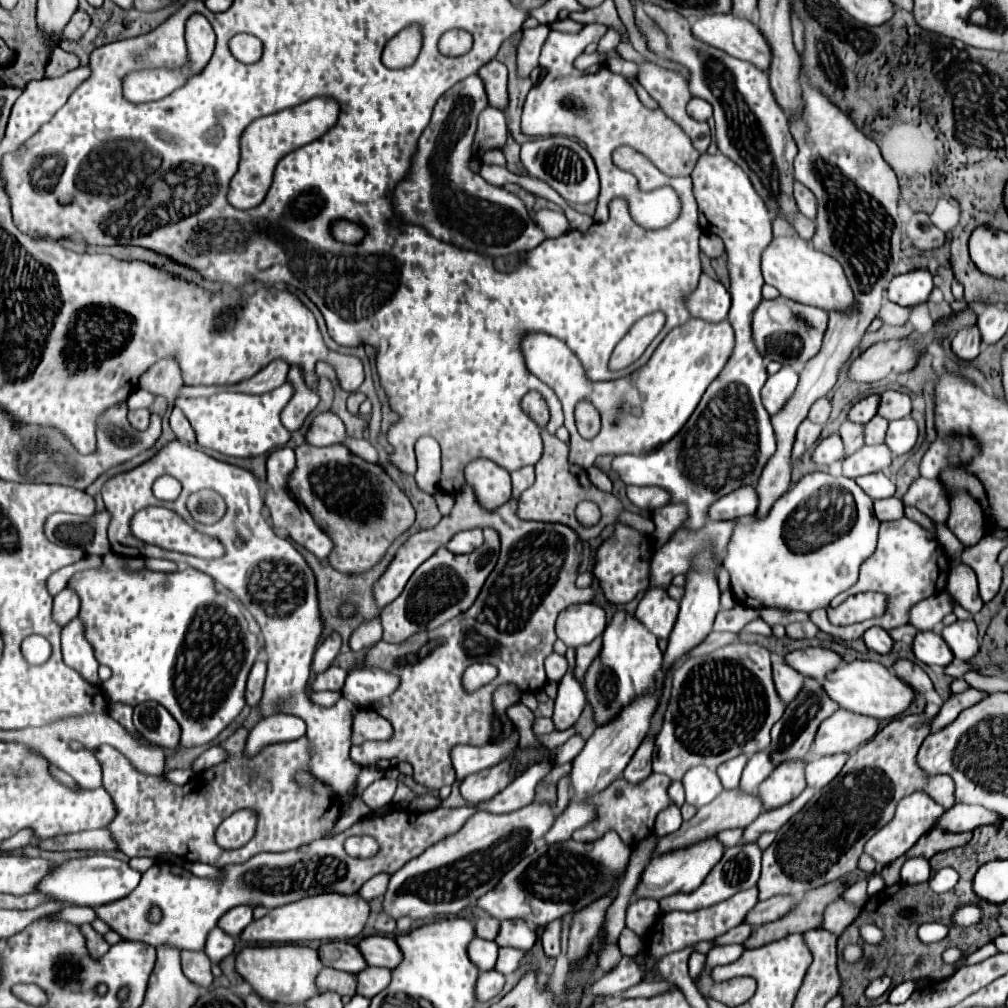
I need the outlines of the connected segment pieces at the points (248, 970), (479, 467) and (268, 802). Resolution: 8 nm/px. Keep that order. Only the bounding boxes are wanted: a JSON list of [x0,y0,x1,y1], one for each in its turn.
[[236,945,322,1005],[464,459,512,511],[96,727,340,867]]

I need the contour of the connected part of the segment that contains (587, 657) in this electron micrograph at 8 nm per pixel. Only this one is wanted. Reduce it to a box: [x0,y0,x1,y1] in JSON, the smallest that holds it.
[574,637,602,683]

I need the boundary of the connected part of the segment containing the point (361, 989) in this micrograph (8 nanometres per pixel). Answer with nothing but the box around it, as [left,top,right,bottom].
[356,967,392,999]

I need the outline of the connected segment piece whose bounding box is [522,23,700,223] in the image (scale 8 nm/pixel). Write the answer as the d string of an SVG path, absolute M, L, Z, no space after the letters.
M590 23L584 25L580 33L548 35L540 53L540 67L546 69L546 77L530 89L522 121L522 133L526 135L566 135L576 137L586 145L588 153L596 161L602 185L594 213L596 223L608 221L608 203L614 197L630 197L630 191L636 191L636 177L614 165L614 149L628 145L646 155L660 171L670 177L688 177L700 157L698 149L692 145L692 139L682 131L682 127L672 121L662 111L662 107L648 109L622 75L604 75L610 71L606 65L590 67L590 75L576 71L574 59L586 49L588 43L598 41L606 29L606 25Z

